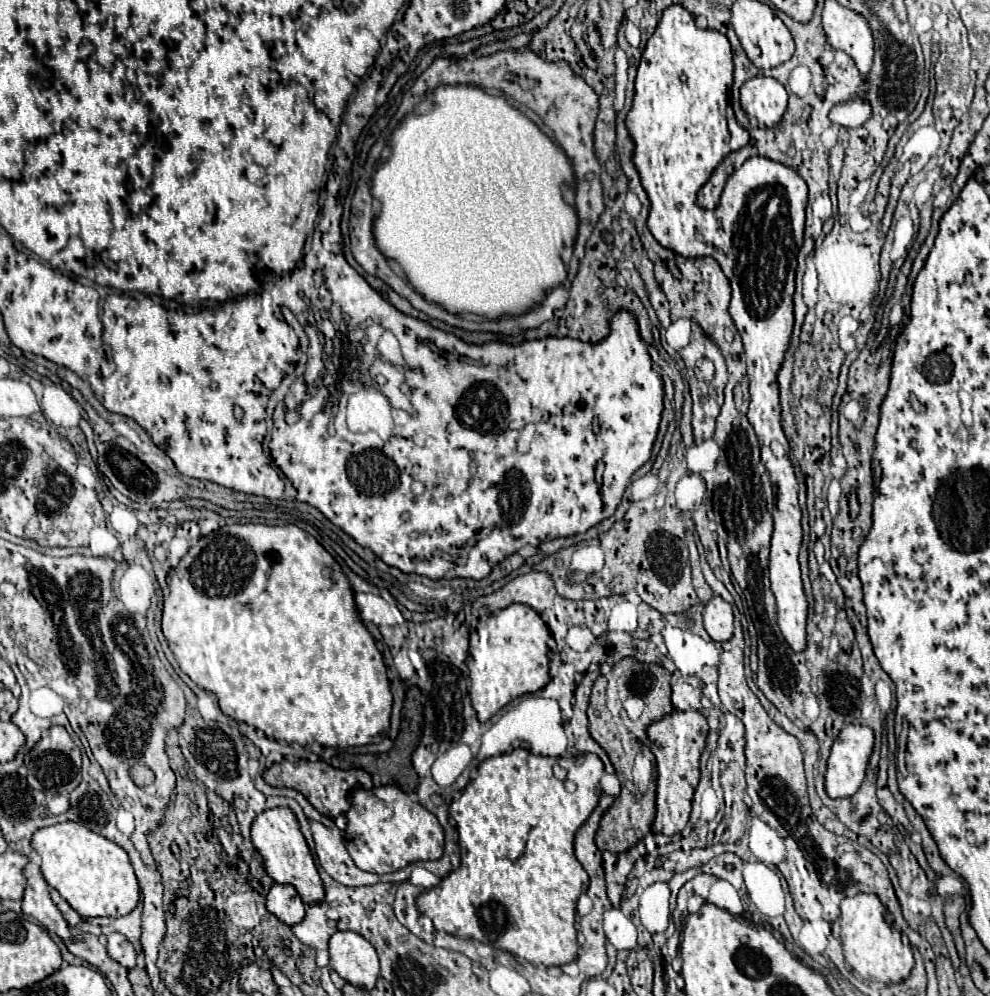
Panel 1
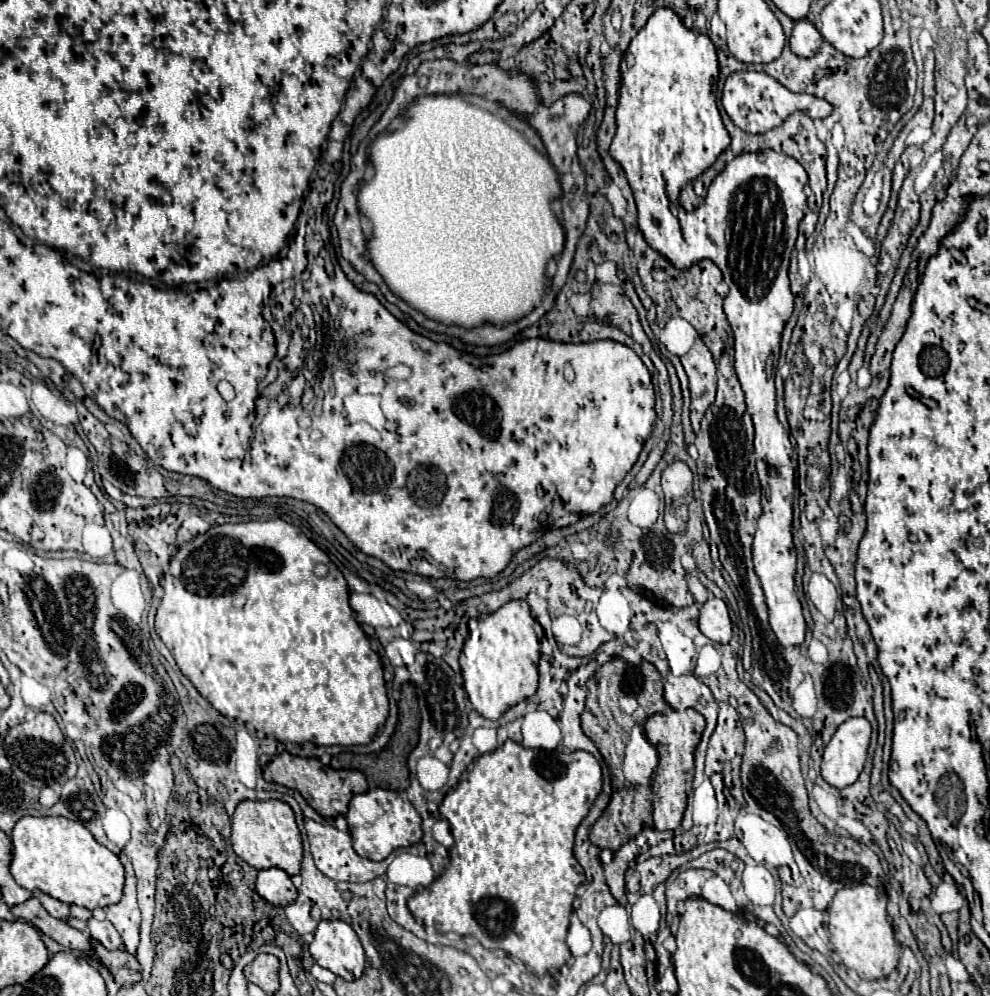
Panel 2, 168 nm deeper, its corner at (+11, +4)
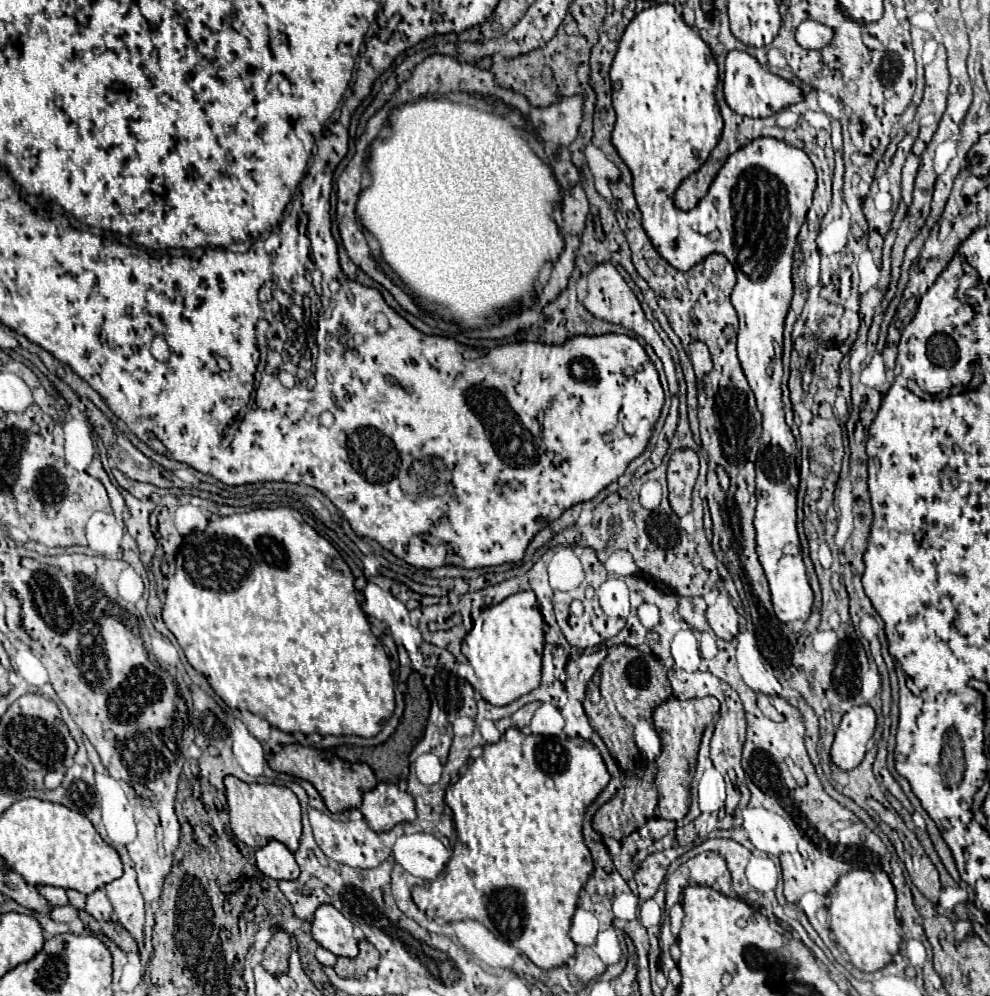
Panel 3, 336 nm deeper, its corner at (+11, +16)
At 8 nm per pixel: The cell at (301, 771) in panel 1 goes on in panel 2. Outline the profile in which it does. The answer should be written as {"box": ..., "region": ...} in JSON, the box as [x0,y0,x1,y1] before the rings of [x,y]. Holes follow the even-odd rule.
{"box":[262,752,368,820],"region":[[[288,752],[274,756],[274,760],[264,768],[262,774],[266,782],[276,782],[292,790],[298,790],[304,796],[304,800],[326,820],[334,820],[336,816],[346,814],[352,796],[368,790],[366,776],[358,770],[334,770],[330,766],[324,766],[316,758],[298,758]]]}

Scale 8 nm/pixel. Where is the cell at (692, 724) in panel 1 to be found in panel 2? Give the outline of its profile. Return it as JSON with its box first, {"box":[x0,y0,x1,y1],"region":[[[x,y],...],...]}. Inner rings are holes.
{"box":[644,708,706,830],"region":[[[688,708],[682,712],[670,710],[670,714],[654,714],[646,720],[644,730],[648,740],[658,750],[658,766],[652,774],[653,826],[656,830],[676,830],[682,824],[686,810],[686,790],[692,788],[694,776],[694,750],[706,728],[706,720],[700,712]]]}

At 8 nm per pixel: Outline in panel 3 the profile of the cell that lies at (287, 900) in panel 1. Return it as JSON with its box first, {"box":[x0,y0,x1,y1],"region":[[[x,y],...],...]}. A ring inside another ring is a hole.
{"box":[256,840,300,880],"region":[[[272,840],[264,848],[256,852],[256,866],[258,870],[272,880],[296,880],[300,870],[294,860],[294,854],[284,848],[284,844]]]}

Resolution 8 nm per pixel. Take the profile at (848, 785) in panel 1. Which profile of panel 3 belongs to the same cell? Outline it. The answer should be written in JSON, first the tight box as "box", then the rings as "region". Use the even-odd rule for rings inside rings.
{"box":[832,704,876,770],"region":[[[868,704],[848,710],[842,716],[842,722],[832,742],[832,762],[842,770],[856,768],[866,754],[866,742],[872,738],[874,726],[876,714]]]}

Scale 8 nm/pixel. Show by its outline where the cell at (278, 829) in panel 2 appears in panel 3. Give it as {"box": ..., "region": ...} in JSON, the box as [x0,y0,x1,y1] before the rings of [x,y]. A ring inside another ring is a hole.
{"box":[224,776,302,852],"region":[[[234,776],[224,778],[224,784],[226,784],[230,828],[240,842],[244,842],[250,848],[262,848],[270,840],[278,840],[290,852],[298,850],[302,834],[302,814],[298,798],[292,790],[276,784],[246,784]]]}

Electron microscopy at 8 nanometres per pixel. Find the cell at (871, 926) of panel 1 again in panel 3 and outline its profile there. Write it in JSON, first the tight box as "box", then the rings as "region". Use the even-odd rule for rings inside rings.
{"box":[830,870,900,972],"region":[[[852,870],[840,876],[830,892],[830,930],[838,946],[846,950],[850,962],[862,972],[876,972],[884,968],[900,950],[900,924],[896,918],[896,894],[886,872]]]}

